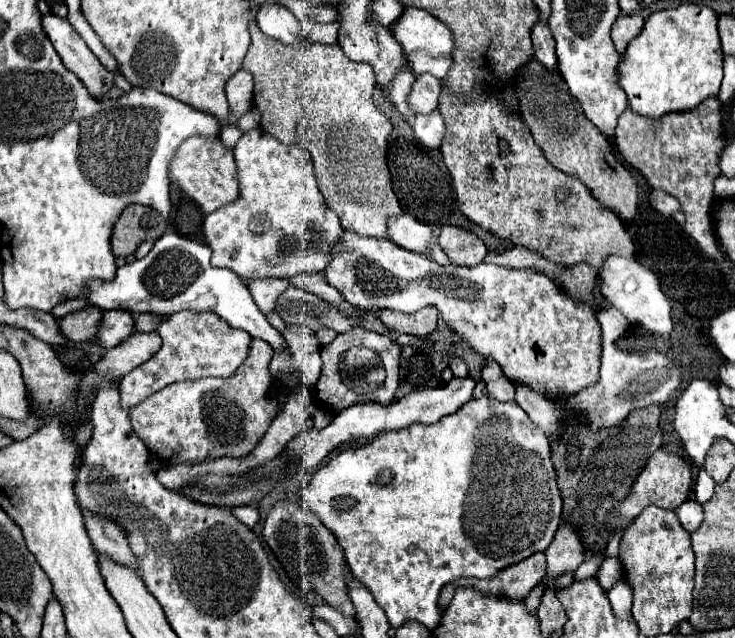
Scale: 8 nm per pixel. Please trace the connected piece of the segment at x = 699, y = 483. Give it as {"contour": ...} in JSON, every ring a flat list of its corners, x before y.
{"contour":[[700,469,694,485,694,499,698,499,698,503,706,503,714,493,714,485,714,479,704,469]]}

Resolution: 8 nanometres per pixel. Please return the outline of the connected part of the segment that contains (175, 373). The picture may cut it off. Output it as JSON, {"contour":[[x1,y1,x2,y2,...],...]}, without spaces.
{"contour":[[178,311,172,315,162,315,156,333,162,337,162,347,158,349,158,353,120,379,118,391,122,409,138,405,152,393,176,381,202,379,202,377,230,377,248,357,252,339,242,329,226,327,226,323,222,323,218,315,210,315,210,311,206,313]]}

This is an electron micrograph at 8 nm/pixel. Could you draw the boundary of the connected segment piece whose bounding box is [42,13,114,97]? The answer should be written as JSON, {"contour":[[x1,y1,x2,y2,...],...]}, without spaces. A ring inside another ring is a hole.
{"contour":[[54,13,42,15,42,29,58,51,62,63,78,75,78,79,94,97,102,97,114,87,112,73,98,61,68,19,62,19]]}

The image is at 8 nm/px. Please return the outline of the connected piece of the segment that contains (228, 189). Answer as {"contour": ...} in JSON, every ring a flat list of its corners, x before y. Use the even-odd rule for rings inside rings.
{"contour":[[194,135,186,139,178,151,174,153,170,167,168,167,168,177,172,183,180,187,180,191,190,197,206,215,226,207,238,197,238,181,236,181,236,163,234,163,234,153,232,149,224,147,220,139,206,139,202,135]]}

